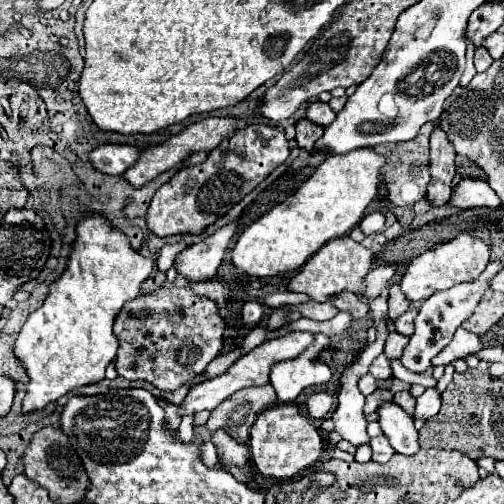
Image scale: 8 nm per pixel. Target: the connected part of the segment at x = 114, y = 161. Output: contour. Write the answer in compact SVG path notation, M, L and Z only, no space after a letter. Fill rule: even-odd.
M102 145L90 153L90 163L94 169L106 175L122 175L126 167L138 159L140 149L132 145Z

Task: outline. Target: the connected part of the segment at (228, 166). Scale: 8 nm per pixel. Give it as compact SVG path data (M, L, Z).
M248 125L240 131L236 131L230 139L224 139L204 163L192 165L188 169L178 171L168 183L164 183L150 201L150 207L146 211L146 225L148 229L158 237L170 237L170 235L200 235L204 229L212 223L216 223L220 217L224 217L236 203L240 203L256 185L260 185L276 167L280 167L290 155L290 143L282 129L270 127L270 125Z

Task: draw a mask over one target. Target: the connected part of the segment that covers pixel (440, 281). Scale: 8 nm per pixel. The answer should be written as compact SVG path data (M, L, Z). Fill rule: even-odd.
M462 233L456 239L440 243L434 249L422 253L420 257L412 259L408 271L400 279L400 289L408 301L424 301L440 289L450 289L458 283L470 283L478 279L478 275L486 269L488 261L490 261L490 247L482 239L470 233Z

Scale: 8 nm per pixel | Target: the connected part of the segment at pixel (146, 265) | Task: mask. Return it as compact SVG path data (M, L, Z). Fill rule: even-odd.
M96 215L82 219L78 223L76 233L78 237L74 241L74 249L66 271L56 283L50 285L50 293L44 305L30 313L14 345L14 355L22 363L22 369L30 379L26 385L26 397L22 401L24 413L44 409L48 403L54 403L62 395L72 393L72 389L98 383L104 379L104 369L116 357L118 351L118 339L112 331L112 323L122 305L128 299L138 297L142 281L150 277L154 267L152 257L142 257L138 251L130 247L130 243L126 243L124 235L118 235L118 231L114 231L104 219L98 219Z

